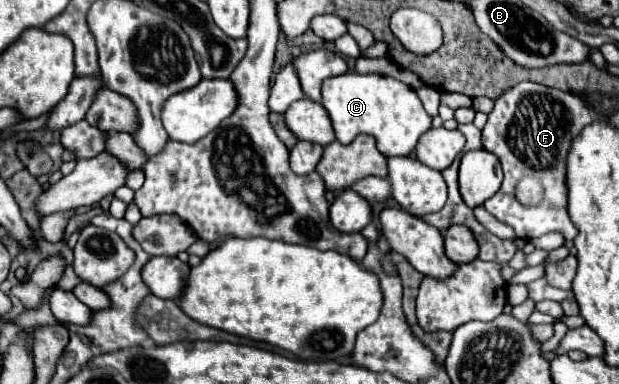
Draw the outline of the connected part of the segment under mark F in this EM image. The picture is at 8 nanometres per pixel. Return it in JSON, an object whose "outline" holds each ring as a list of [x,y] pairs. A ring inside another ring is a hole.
{"outline":[[[523,81],[521,85],[515,85],[513,89],[509,89],[509,93],[503,93],[497,101],[493,111],[489,113],[489,119],[483,127],[483,149],[487,149],[489,153],[497,155],[501,165],[503,165],[503,185],[501,189],[483,203],[483,207],[495,215],[499,221],[511,225],[517,233],[519,239],[533,239],[533,237],[541,237],[545,233],[561,233],[567,241],[573,241],[577,237],[577,229],[571,225],[569,221],[569,213],[567,213],[567,189],[565,189],[565,157],[567,157],[567,149],[573,137],[577,137],[577,133],[589,125],[591,121],[601,119],[593,109],[589,109],[589,105],[579,99],[573,97],[571,93],[565,91],[557,91],[557,89],[549,89],[545,85],[539,83],[531,83],[531,81]],[[525,175],[537,175],[539,181],[545,187],[545,197],[537,207],[523,207],[517,199],[515,199],[515,185],[521,177]]]}

